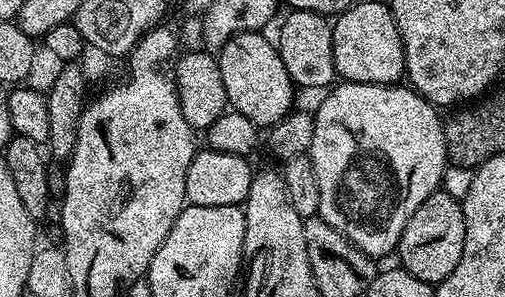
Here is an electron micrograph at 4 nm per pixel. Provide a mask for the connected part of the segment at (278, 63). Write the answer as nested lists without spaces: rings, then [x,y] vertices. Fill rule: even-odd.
[[[245,31],[233,35],[217,51],[221,77],[225,81],[227,102],[234,110],[240,111],[260,129],[270,129],[281,122],[293,110],[297,88],[291,82],[289,73],[279,56],[279,48],[259,31]]]

